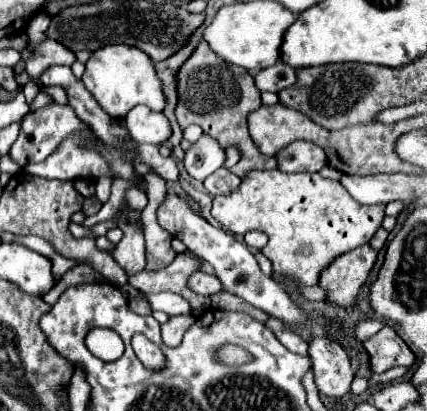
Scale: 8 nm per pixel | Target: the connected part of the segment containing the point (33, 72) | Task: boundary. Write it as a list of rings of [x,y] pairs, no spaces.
[[[49,38],[35,50],[33,56],[29,56],[29,50],[27,48],[21,52],[21,56],[29,58],[27,60],[27,74],[31,78],[39,78],[47,68],[51,68],[55,64],[71,66],[77,60],[75,58],[75,52],[71,52],[63,44],[59,44],[55,40],[49,40]]]

